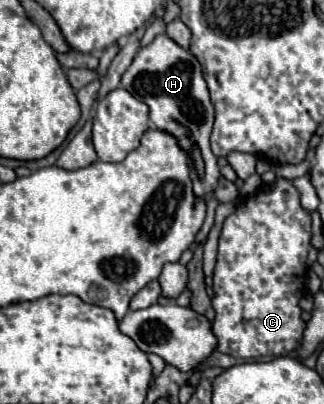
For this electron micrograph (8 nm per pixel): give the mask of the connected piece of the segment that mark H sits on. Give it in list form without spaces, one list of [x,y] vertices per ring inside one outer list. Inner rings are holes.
[[[160,34],[154,38],[152,44],[138,50],[138,54],[134,56],[134,62],[130,64],[130,68],[122,76],[122,86],[134,98],[142,100],[150,108],[152,126],[178,136],[182,148],[190,148],[192,140],[198,144],[202,158],[204,158],[206,174],[204,174],[204,178],[198,178],[196,174],[192,174],[194,194],[206,196],[208,192],[212,192],[218,178],[220,178],[218,160],[210,150],[210,132],[212,132],[212,124],[214,124],[214,108],[210,104],[208,88],[206,88],[198,60],[188,50],[180,48],[174,40],[170,40],[166,34]],[[186,132],[192,132],[192,138],[188,138]]]

